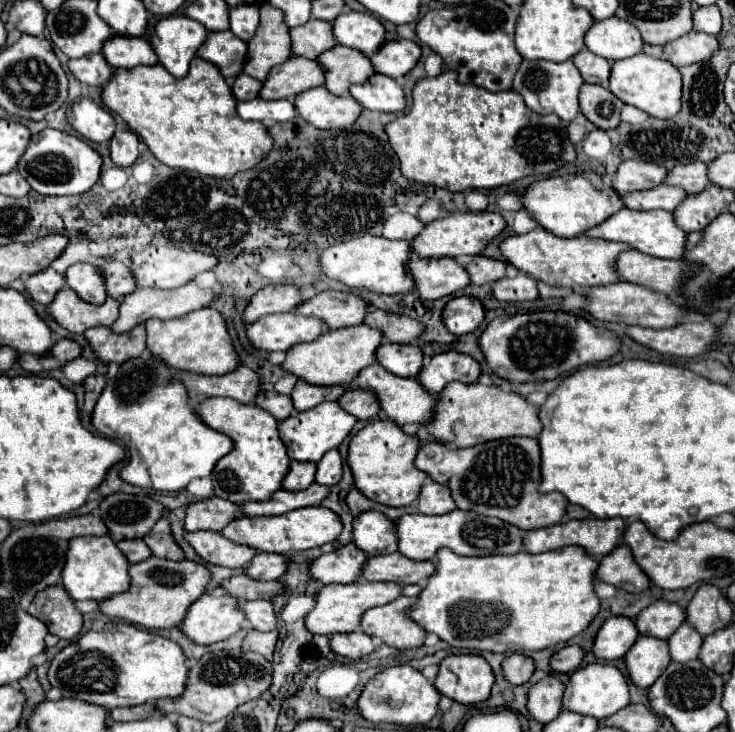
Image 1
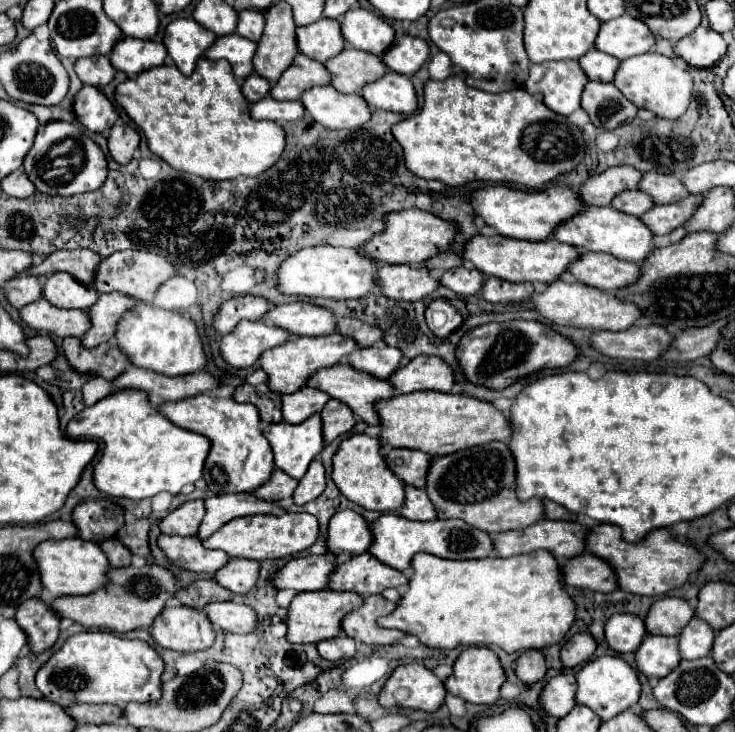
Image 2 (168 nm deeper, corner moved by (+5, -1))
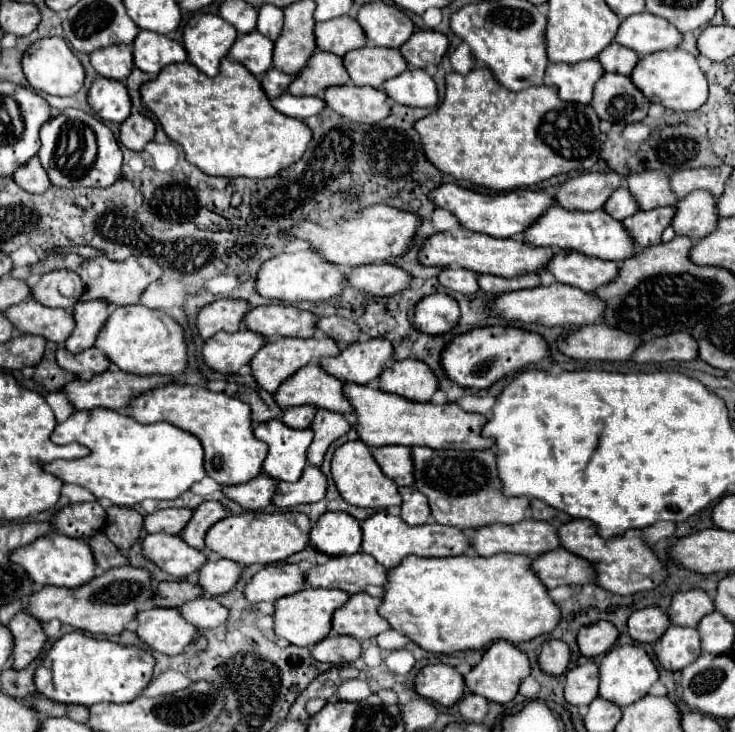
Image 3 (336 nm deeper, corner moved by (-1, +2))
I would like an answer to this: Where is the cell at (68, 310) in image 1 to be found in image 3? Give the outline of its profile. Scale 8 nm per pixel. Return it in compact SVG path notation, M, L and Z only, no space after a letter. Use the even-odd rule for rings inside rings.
M30 299L28 303L22 301L6 309L4 317L12 325L16 325L20 333L40 335L46 341L54 341L58 345L62 345L74 329L72 313L68 313L66 309L50 309L38 305L34 299Z

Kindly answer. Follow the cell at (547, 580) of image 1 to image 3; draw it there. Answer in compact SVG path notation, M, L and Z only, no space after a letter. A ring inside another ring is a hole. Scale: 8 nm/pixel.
M410 555L394 569L388 569L388 583L384 587L378 613L390 623L390 627L430 653L454 653L466 649L482 649L498 639L510 643L530 641L538 635L550 633L560 621L560 609L548 597L546 587L530 573L530 557L524 555L458 555L446 559L426 559Z

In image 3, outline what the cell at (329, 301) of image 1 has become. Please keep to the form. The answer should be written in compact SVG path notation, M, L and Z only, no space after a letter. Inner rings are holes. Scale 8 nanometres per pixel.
M260 305L246 313L244 327L264 339L312 337L316 333L316 315L294 305Z

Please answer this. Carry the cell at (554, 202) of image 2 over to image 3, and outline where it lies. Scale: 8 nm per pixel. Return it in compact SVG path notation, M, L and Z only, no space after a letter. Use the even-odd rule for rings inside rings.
M442 183L438 189L430 191L430 201L434 207L450 211L458 223L464 229L470 229L474 233L486 233L490 237L518 237L522 229L530 227L544 209L554 205L554 197L548 193L540 191L530 191L530 189L514 189L514 191L504 191L504 193L480 193L474 189L464 189L454 183Z

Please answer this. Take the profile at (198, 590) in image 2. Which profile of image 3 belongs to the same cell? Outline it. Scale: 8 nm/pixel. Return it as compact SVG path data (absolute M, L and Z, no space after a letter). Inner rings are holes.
M176 581L176 583L158 583L152 601L156 607L176 609L182 603L198 599L198 597L202 597L202 589L196 583Z

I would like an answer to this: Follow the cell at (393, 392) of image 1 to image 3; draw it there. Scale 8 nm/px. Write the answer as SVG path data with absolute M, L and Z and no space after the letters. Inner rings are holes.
M310 363L290 375L272 395L280 409L298 405L314 405L342 415L350 415L350 403L342 393L344 381L328 375L318 363Z

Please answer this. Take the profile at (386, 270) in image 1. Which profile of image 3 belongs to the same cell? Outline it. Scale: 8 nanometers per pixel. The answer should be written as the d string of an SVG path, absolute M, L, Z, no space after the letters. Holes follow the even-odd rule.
M296 251L296 253L280 253L262 263L256 275L256 291L266 299L276 299L284 303L298 301L324 301L330 299L344 289L344 271L336 265L326 263L316 251Z

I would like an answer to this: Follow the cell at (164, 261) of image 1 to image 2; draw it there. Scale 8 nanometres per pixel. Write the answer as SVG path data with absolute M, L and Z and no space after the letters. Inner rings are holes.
M122 250L122 252L114 252L112 256L102 260L102 264L98 266L98 272L96 272L94 288L98 292L114 292L116 290L116 292L128 294L132 298L138 298L146 304L152 304L158 288L166 280L170 280L174 274L176 274L174 264L168 262L164 256L158 256L148 250Z

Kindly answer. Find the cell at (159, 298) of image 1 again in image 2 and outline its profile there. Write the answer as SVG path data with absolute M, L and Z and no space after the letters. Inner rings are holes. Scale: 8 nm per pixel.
M102 292L98 302L88 308L92 318L90 330L82 336L82 344L92 348L102 342L108 342L116 336L116 320L124 316L124 312L132 310L140 300L132 300L130 296L120 296L120 292Z

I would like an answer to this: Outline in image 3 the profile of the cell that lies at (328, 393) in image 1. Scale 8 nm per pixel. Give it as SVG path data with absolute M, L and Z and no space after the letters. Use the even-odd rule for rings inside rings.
M302 405L302 407L290 407L284 411L282 421L292 427L292 429L308 429L312 419L314 419L316 409L312 405Z

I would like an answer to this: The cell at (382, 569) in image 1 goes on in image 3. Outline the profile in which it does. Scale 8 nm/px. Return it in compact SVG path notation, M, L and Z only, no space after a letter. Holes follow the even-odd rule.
M354 553L354 555L340 555L340 557L330 557L328 563L324 565L314 565L304 573L304 579L308 587L328 587L328 589L340 589L346 593L360 593L364 591L366 585L386 585L386 569L374 561L374 557L366 553Z

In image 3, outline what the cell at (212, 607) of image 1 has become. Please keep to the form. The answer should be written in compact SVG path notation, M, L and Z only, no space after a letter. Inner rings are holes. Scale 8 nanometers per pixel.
M146 609L136 613L136 635L152 651L162 655L180 655L196 639L196 627L186 623L178 609Z

